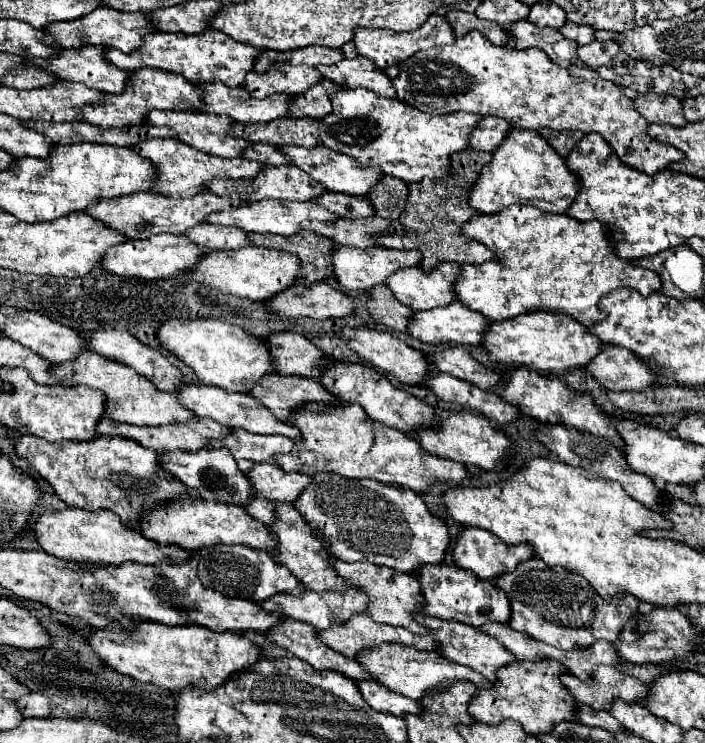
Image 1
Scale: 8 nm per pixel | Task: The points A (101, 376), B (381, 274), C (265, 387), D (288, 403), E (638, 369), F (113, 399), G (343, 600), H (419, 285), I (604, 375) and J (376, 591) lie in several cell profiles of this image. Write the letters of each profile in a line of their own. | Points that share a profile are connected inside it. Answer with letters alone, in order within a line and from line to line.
A F
B
C D
E I
G
H
J

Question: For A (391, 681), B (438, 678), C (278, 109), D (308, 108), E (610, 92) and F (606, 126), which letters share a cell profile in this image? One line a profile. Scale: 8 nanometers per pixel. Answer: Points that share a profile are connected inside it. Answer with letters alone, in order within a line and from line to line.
A B
C
D
E F

